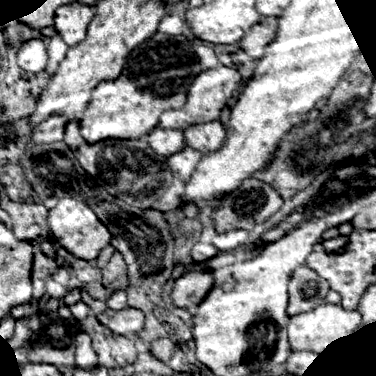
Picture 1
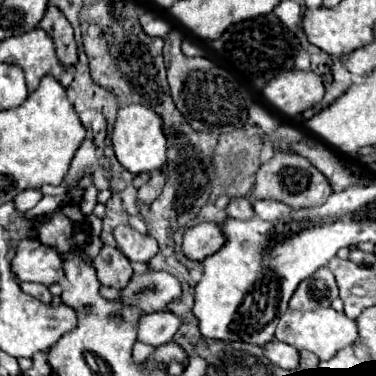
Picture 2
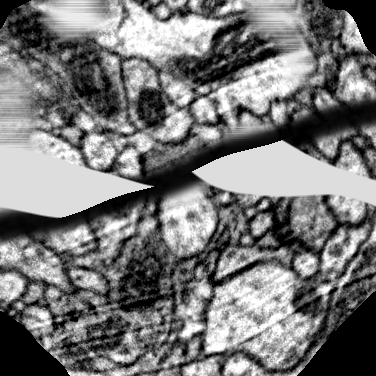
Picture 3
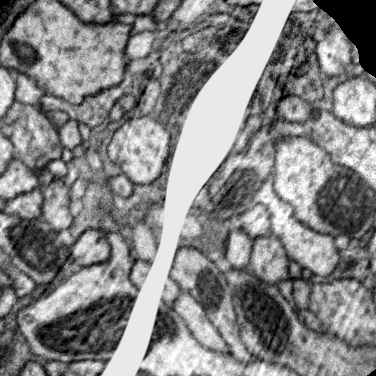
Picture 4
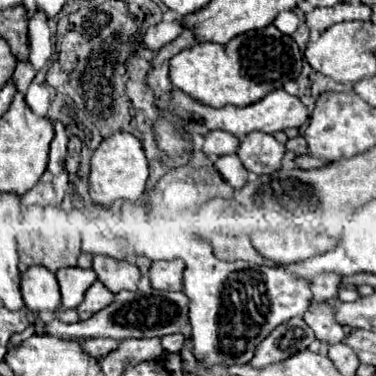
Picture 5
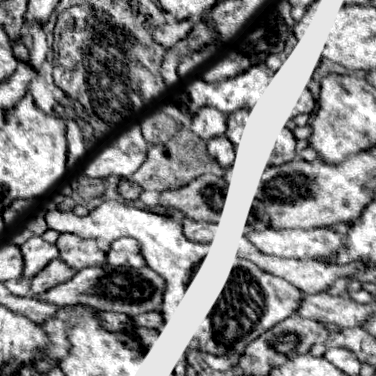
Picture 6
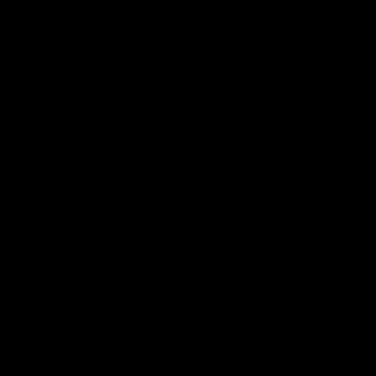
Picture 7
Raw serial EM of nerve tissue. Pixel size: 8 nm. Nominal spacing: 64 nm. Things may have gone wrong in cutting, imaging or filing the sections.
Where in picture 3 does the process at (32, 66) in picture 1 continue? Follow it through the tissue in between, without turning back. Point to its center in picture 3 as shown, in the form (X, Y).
(37, 318)

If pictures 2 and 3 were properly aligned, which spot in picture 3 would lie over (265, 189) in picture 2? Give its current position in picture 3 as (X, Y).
(175, 116)

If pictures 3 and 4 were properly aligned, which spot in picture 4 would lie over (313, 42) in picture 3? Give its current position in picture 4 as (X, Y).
(12, 329)

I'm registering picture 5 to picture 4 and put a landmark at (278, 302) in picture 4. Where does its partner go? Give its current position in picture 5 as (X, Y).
(293, 175)

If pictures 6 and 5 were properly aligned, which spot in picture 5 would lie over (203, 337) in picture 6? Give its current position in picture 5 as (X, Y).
(212, 342)

